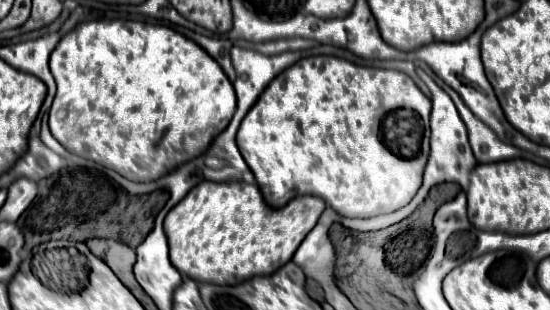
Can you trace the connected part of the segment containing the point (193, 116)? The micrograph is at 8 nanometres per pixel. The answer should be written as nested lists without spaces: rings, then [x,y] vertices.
[[[97,20],[97,22],[81,22],[77,24],[69,34],[65,34],[57,48],[53,50],[53,56],[49,60],[53,78],[57,82],[57,94],[49,112],[49,128],[51,134],[73,154],[93,160],[105,168],[111,168],[125,176],[127,180],[133,182],[151,182],[161,178],[163,174],[169,174],[173,168],[201,156],[205,148],[219,136],[231,122],[235,114],[235,90],[221,70],[221,66],[195,42],[187,40],[183,34],[167,28],[167,26],[157,26],[157,24],[147,24],[147,22],[133,22],[133,20]]]

